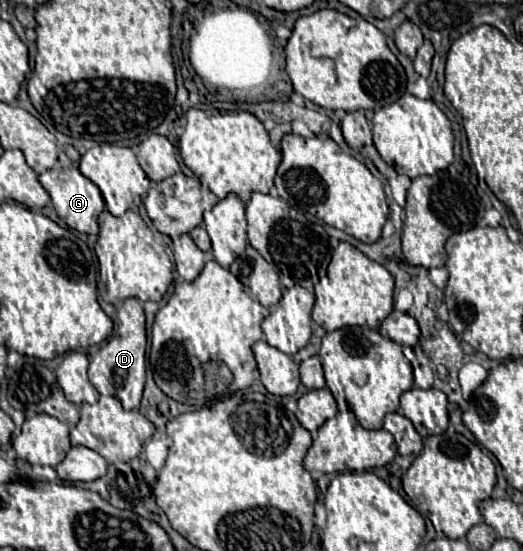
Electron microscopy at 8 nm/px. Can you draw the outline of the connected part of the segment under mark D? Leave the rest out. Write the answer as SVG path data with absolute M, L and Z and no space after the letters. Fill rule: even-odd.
M138 298L124 300L122 308L118 310L116 330L112 338L106 340L90 358L88 378L100 394L118 398L124 410L136 410L140 406L142 388L146 381L146 317Z

